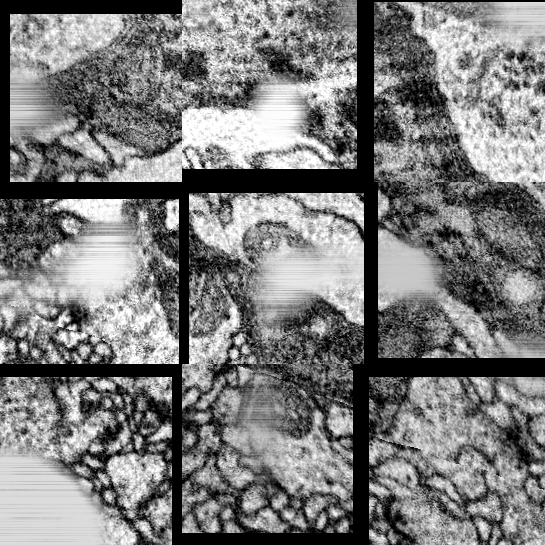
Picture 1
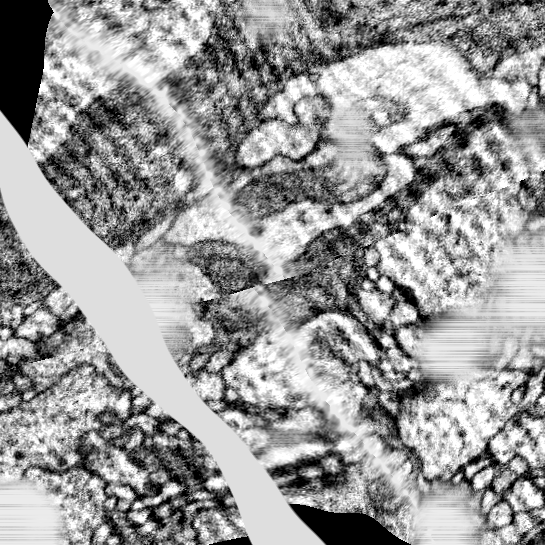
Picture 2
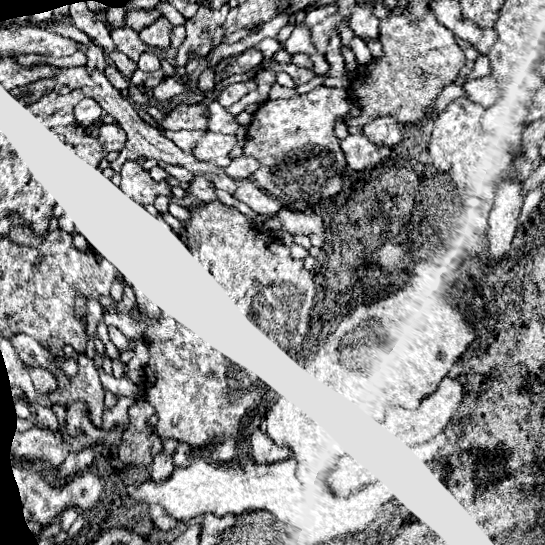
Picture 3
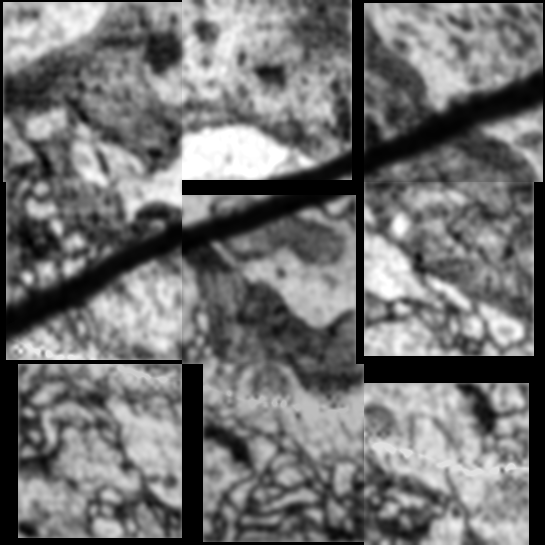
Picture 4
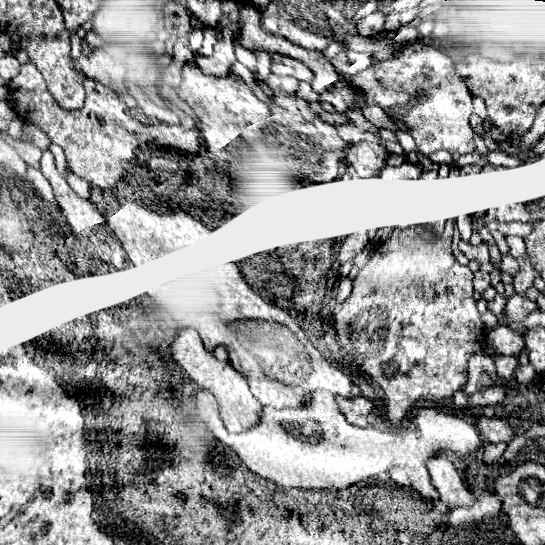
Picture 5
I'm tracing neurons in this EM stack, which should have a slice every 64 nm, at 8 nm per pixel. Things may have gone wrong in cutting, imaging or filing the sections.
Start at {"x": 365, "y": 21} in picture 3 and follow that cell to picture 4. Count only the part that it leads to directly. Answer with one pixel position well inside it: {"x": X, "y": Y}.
{"x": 390, "y": 509}

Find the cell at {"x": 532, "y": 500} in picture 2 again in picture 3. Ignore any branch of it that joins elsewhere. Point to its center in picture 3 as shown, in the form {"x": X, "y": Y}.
{"x": 87, "y": 111}

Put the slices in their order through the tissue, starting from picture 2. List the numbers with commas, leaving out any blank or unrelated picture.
2, 4, 5, 1, 3

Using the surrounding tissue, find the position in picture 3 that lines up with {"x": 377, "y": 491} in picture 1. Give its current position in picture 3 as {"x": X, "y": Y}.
{"x": 357, "y": 110}

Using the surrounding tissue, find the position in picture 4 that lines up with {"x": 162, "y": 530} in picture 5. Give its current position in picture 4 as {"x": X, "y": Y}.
{"x": 330, "y": 50}

